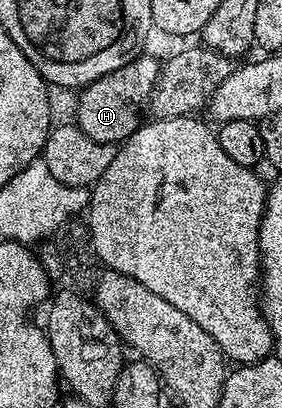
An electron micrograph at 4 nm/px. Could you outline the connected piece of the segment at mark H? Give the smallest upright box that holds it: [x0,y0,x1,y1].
[74,54,162,144]

